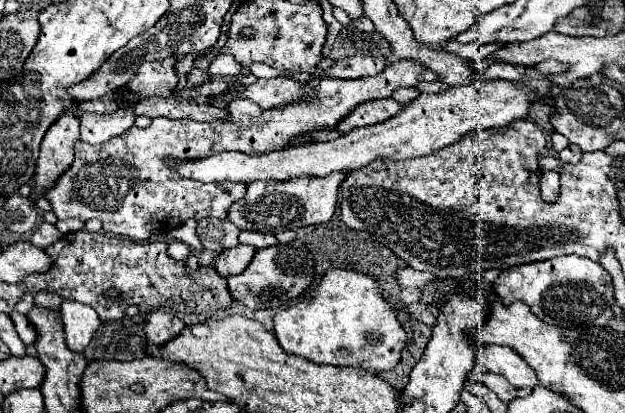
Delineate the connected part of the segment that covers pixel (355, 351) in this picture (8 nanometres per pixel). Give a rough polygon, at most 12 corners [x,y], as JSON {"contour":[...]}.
{"contour":[[328,269],[273,317],[285,353],[373,373],[407,333],[373,277]]}

